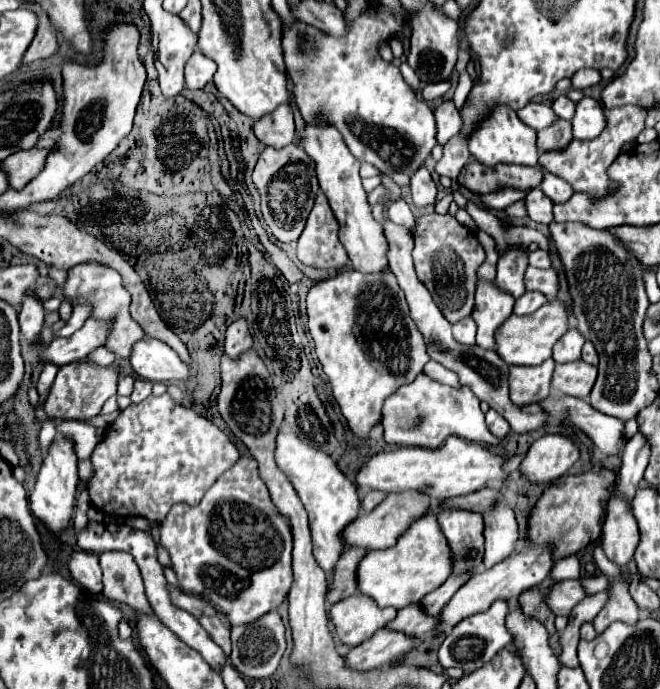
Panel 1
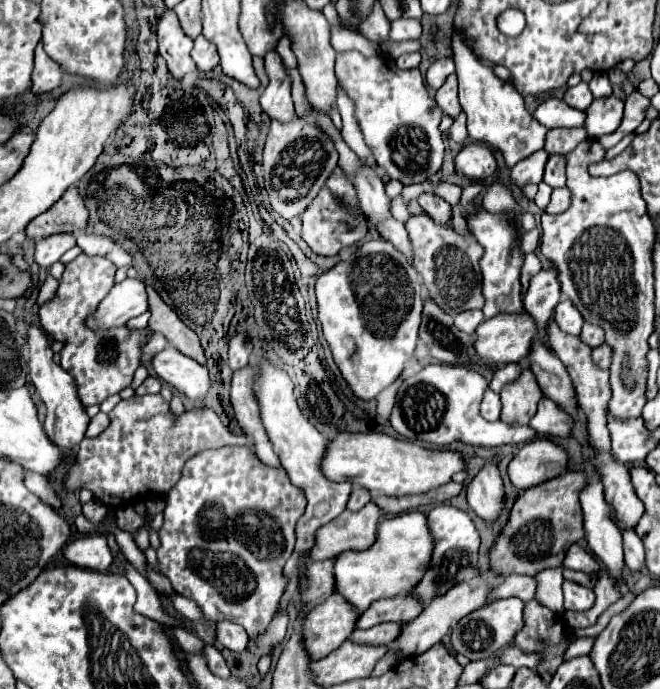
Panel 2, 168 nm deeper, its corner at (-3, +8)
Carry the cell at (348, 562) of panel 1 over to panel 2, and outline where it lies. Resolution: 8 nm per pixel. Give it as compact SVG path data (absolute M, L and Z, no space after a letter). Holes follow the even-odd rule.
M336 557L308 565L308 593L304 593L304 605L308 605L308 609L322 605L332 593L336 593L334 563Z

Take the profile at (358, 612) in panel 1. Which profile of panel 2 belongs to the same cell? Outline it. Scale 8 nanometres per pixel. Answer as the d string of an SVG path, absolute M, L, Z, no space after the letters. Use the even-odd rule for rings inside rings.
M340 593L328 597L324 605L314 607L308 613L308 623L304 623L304 643L310 657L316 661L338 649L356 631L358 619L360 611L348 605Z

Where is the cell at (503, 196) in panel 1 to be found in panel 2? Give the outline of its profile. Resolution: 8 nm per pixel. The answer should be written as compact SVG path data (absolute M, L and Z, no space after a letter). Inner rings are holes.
M544 149L532 153L532 157L526 157L524 161L516 163L510 171L510 181L516 185L516 187L524 187L524 185L530 185L530 183L540 183L542 181L542 173L544 173L544 165L546 165L546 159L548 159L548 153Z

